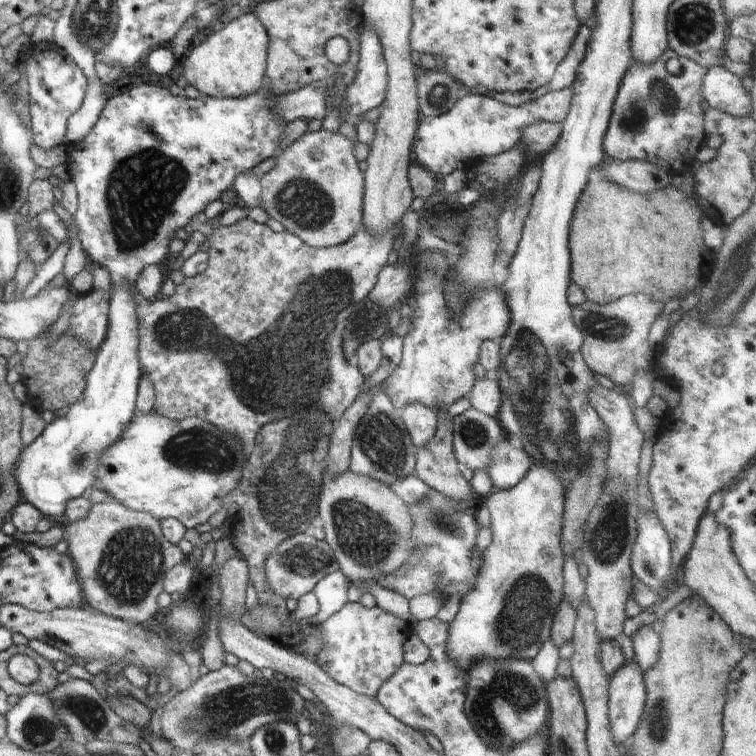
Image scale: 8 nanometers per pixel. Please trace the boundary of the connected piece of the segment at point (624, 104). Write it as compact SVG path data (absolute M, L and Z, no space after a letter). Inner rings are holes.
M666 48L662 56L652 62L633 62L622 79L618 94L616 95L612 116L609 120L608 130L604 137L604 152L618 161L648 160L650 164L658 166L672 178L676 174L684 174L694 168L696 154L704 146L706 132L704 130L704 110L700 105L702 96L702 80L707 68L700 66L696 61L680 56L675 50ZM668 60L679 60L681 71L671 74L666 68Z

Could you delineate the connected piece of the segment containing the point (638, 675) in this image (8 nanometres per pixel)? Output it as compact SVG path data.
M625 660L609 677L608 714L614 742L622 746L638 728L645 706L642 668L635 660Z

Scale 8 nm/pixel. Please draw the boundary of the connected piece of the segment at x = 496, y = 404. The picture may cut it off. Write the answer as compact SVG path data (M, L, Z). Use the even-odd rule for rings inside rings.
M487 374L483 378L477 378L467 394L472 407L478 412L484 412L486 416L498 418L501 406L501 392L497 376Z

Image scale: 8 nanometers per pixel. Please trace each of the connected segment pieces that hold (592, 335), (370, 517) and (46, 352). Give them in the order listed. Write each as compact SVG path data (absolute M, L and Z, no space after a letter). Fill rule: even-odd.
M638 292L606 305L587 301L572 307L574 324L583 334L582 356L590 370L596 375L610 378L617 387L631 384L636 370L652 369L655 348L648 340L648 333L664 305L662 300L654 300L650 294L646 296Z
M344 470L340 474L323 476L321 494L319 497L319 516L324 540L331 545L332 552L339 564L339 570L350 580L376 580L382 574L392 574L398 568L402 568L410 560L410 552L414 550L414 538L412 538L412 518L410 518L409 504L396 496L389 486L373 478L356 474L350 470Z
M54 322L43 334L28 341L27 358L22 362L20 375L20 381L28 388L28 403L36 410L50 412L82 400L82 394L86 390L86 376L90 374L97 355L97 350L90 350L82 338L75 338L69 329L59 339L51 341L49 333L53 324Z

